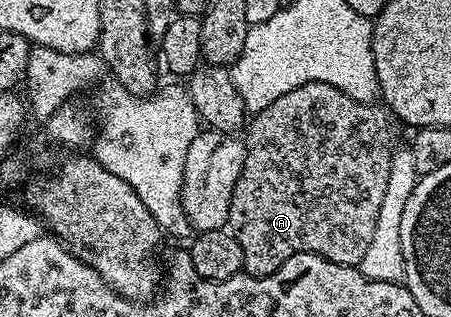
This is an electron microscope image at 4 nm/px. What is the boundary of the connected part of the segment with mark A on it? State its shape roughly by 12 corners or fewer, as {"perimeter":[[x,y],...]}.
{"perimeter":[[324,83],[250,120],[227,227],[243,271],[358,265],[391,123]]}

